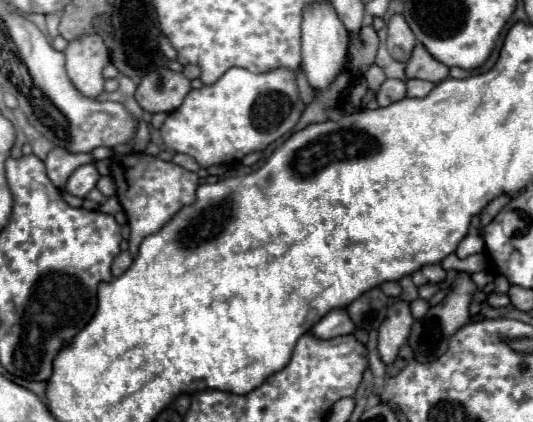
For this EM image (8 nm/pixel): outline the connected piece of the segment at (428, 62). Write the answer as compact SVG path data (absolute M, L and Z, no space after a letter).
M417 42L411 60L407 62L407 78L421 78L429 80L433 84L445 80L449 76L449 68L445 64L439 64L423 44Z

